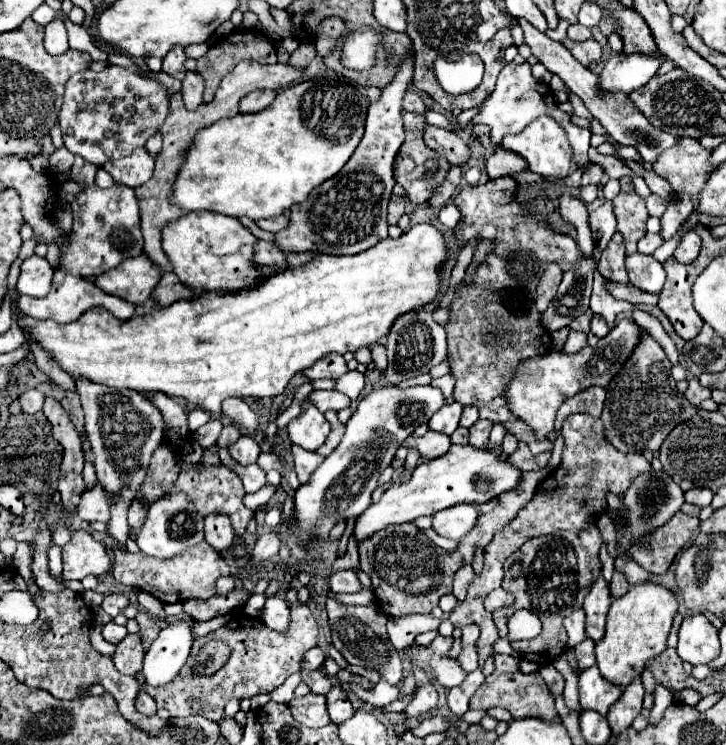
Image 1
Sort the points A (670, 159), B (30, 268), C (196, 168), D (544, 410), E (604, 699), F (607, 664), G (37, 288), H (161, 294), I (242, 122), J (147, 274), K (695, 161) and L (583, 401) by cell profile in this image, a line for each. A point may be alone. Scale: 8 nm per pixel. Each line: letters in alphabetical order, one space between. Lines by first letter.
A K
B G
C I
D
E
F
H
J
L

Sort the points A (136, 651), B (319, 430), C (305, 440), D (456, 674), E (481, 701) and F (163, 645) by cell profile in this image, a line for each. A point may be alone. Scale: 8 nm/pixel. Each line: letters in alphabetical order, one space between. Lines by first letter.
A
B C
D
E
F

